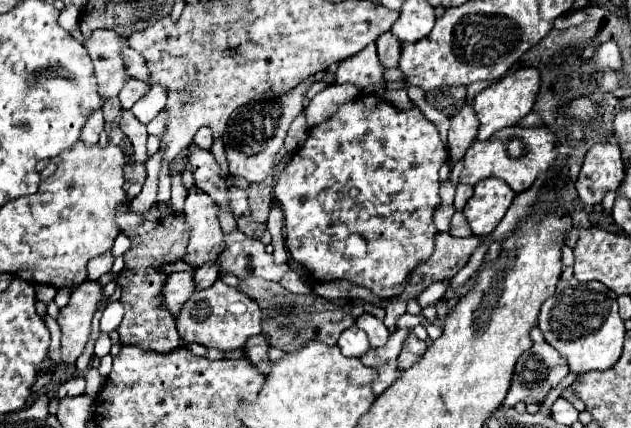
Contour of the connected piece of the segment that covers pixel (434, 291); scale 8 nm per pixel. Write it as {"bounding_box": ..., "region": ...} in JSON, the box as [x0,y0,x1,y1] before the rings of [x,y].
{"bounding_box":[417,280,450,309],"region":[[[447,280],[443,282],[436,282],[427,287],[427,289],[425,289],[425,291],[423,291],[417,298],[417,302],[420,307],[424,309],[425,307],[434,305],[440,301],[449,284],[450,282]]]}

